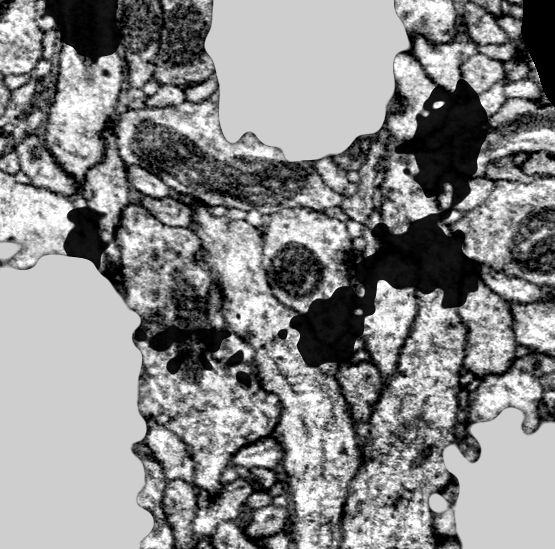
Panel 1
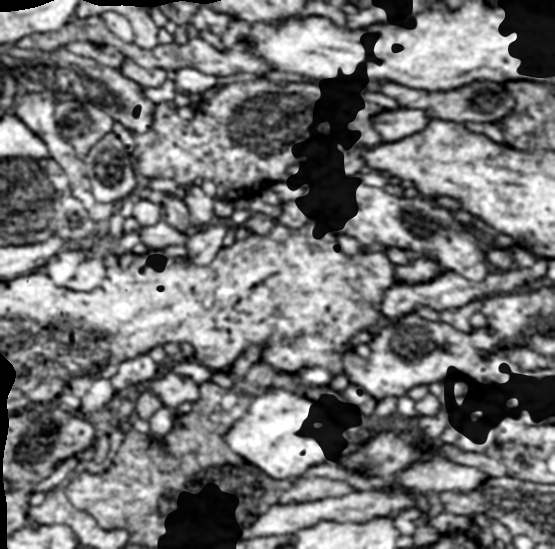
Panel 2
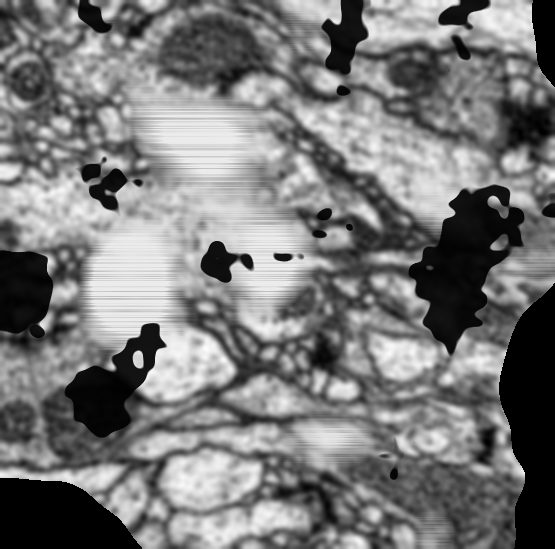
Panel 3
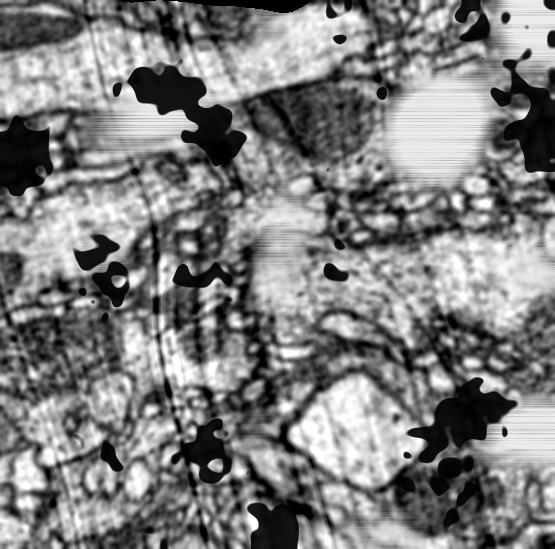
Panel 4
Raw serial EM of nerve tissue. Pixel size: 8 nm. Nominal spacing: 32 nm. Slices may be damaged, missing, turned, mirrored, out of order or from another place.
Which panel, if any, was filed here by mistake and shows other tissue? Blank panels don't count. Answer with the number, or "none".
1

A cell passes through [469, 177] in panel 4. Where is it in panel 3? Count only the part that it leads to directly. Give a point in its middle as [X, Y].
[62, 124]

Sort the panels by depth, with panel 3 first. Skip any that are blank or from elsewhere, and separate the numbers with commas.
3, 2, 4

